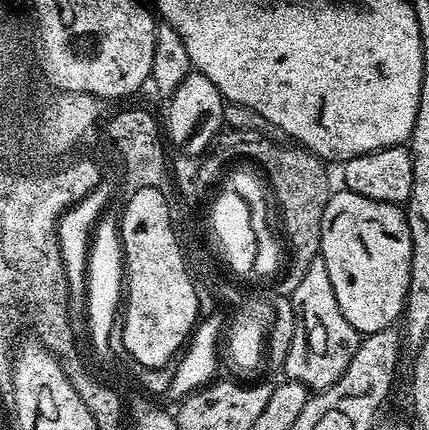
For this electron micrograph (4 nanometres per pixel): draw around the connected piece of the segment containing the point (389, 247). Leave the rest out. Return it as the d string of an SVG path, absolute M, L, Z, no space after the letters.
M346 190L338 191L332 191L327 198L319 250L325 266L329 266L329 282L333 282L333 294L337 294L337 306L341 306L341 314L349 318L349 326L353 326L360 334L380 332L392 327L403 315L403 300L407 296L411 269L407 217L400 205L361 198L361 194Z

